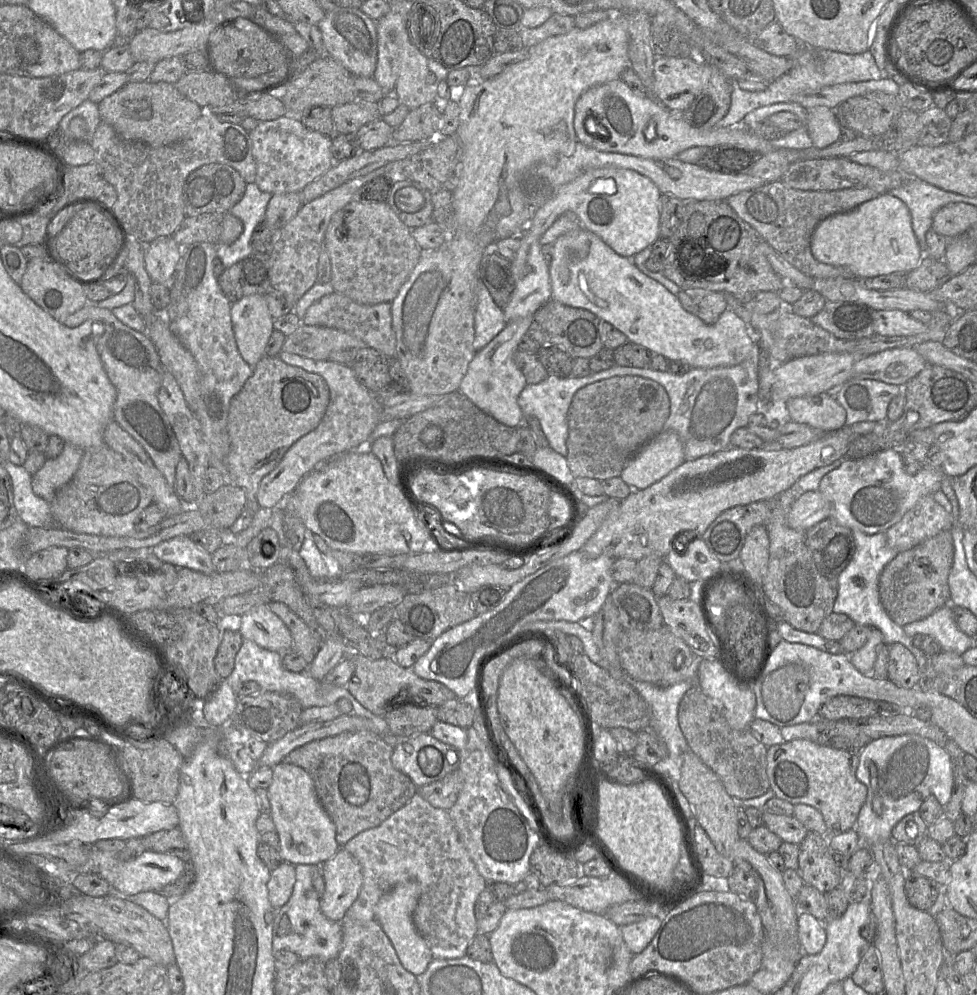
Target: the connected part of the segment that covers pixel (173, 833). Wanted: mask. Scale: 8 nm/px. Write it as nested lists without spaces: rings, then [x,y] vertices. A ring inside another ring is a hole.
[[[179,826],[149,834],[142,840],[147,850],[173,855],[183,861],[191,861],[188,844]]]

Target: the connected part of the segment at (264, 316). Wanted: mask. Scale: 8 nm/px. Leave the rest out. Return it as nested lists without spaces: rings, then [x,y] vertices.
[[[253,294],[232,303],[231,321],[238,350],[245,362],[254,367],[265,355],[267,342],[274,331],[274,319],[269,312],[265,295]]]

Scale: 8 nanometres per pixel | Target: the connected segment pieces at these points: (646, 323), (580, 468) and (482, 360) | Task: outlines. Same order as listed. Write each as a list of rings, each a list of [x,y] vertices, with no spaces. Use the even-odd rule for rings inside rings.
[[[584,228],[565,234],[553,243],[553,258],[549,264],[549,274],[551,282],[551,299],[574,308],[586,309],[592,312],[600,320],[606,321],[624,333],[630,342],[639,344],[653,353],[664,357],[687,363],[691,368],[715,368],[725,366],[735,366],[743,361],[750,360],[758,363],[760,347],[747,333],[747,324],[732,310],[728,309],[722,313],[719,319],[713,324],[706,324],[697,315],[687,312],[681,305],[678,297],[668,291],[662,284],[642,273],[627,257],[617,254],[595,233]]]
[[[614,376],[580,388],[568,410],[569,436],[567,463],[575,478],[588,477],[599,481],[620,477],[629,460],[653,437],[664,430],[670,415],[670,398],[665,388],[641,376]]]
[[[533,315],[510,321],[485,347],[476,351],[459,390],[479,409],[491,415],[506,426],[519,427],[525,423],[525,416],[518,404],[518,398],[527,381],[514,360],[521,338],[528,332]]]

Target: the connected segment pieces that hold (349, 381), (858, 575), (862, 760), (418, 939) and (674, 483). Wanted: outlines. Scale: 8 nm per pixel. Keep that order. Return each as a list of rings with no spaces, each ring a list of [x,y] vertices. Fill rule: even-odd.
[[[281,351],[279,358],[288,365],[320,375],[329,388],[329,403],[319,425],[298,439],[285,453],[278,465],[262,478],[256,494],[261,510],[272,510],[294,492],[300,481],[317,465],[350,450],[363,448],[379,423],[379,404],[372,392],[357,379],[350,366],[329,360],[312,360]]]
[[[851,529],[855,539],[856,550],[847,567],[837,577],[838,594],[833,612],[845,614],[855,624],[869,626],[881,631],[887,645],[901,643],[914,655],[920,673],[928,664],[928,658],[922,651],[912,645],[911,637],[906,635],[902,626],[896,624],[884,611],[879,597],[879,578],[884,567],[898,552],[887,543],[885,532],[867,534],[858,529]]]
[[[912,734],[888,736],[869,742],[859,751],[858,757],[856,777],[866,786],[867,797],[859,812],[855,830],[861,838],[861,844],[868,848],[891,839],[893,827],[906,815],[917,812],[930,795],[933,795],[942,806],[950,801],[953,790],[953,765],[943,745]]]
[[[416,881],[400,883],[385,893],[374,908],[375,920],[391,941],[402,966],[415,976],[424,973],[434,959],[427,942],[417,931],[412,918],[419,894],[420,887]]]
[[[844,426],[824,433],[814,442],[795,448],[768,451],[730,447],[712,455],[686,460],[659,481],[643,490],[633,491],[627,498],[621,500],[619,508],[606,518],[582,547],[582,554],[587,559],[599,556],[629,558],[636,561],[646,556],[665,559],[673,546],[676,550],[674,543],[694,536],[701,537],[709,525],[725,510],[773,498],[792,487],[801,476],[845,458],[849,444],[857,436],[860,435],[853,434],[848,426]]]

